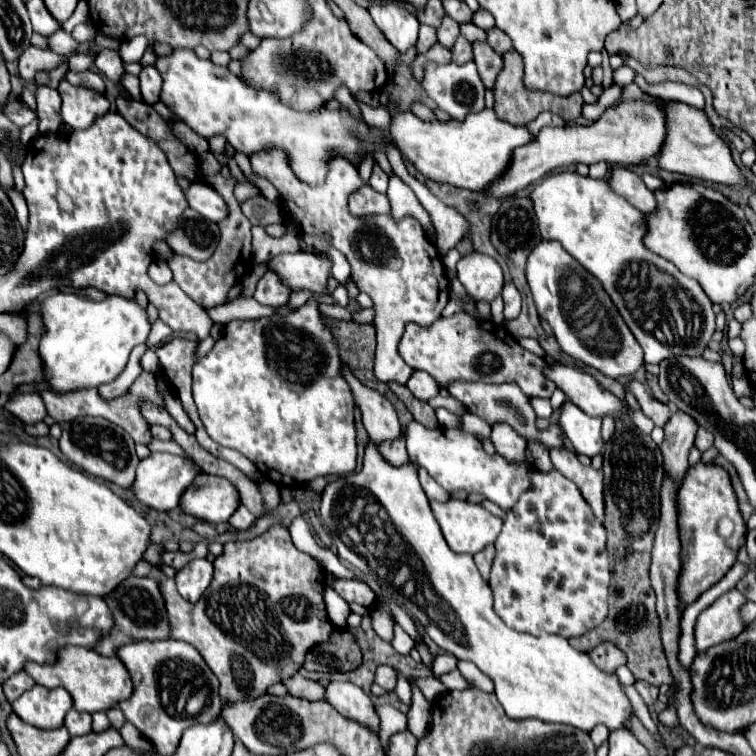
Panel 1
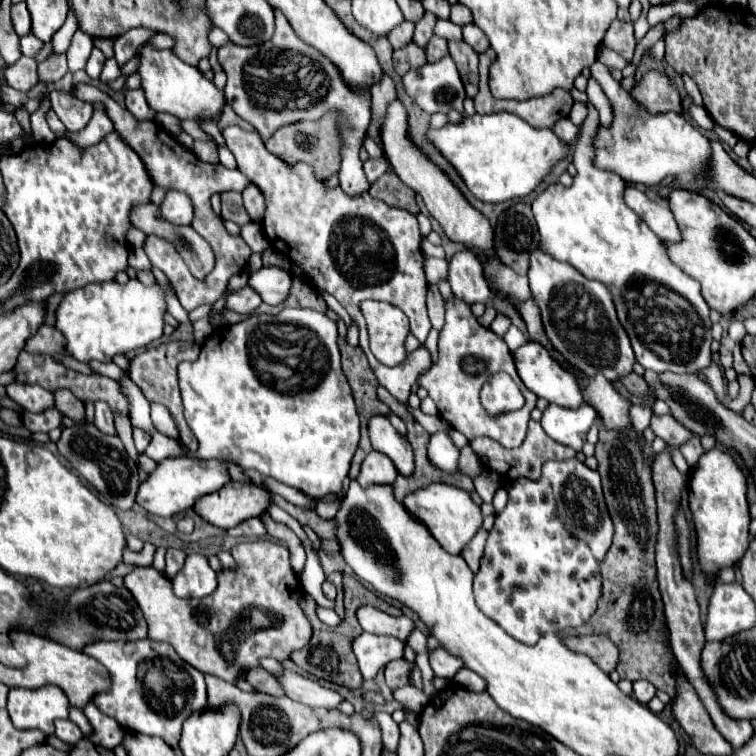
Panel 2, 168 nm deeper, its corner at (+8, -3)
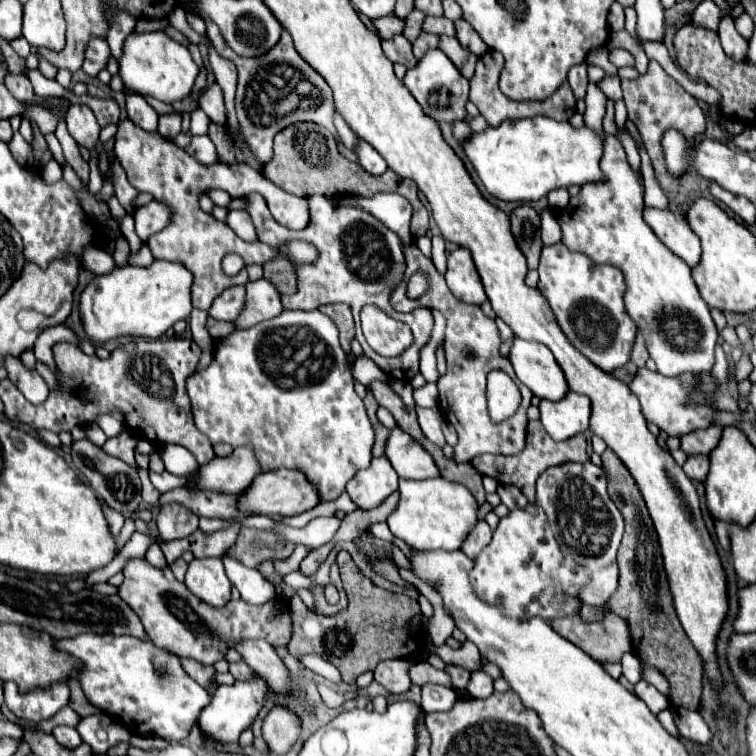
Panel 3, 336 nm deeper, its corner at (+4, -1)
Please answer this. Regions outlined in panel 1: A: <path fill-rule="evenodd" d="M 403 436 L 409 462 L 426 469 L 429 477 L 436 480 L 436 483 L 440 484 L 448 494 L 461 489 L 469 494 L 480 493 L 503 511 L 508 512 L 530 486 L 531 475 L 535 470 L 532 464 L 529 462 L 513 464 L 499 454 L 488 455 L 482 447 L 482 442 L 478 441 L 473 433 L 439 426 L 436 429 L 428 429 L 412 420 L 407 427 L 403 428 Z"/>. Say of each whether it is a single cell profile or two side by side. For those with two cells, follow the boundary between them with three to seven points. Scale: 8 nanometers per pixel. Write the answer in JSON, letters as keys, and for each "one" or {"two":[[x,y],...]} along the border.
{"A":"one"}

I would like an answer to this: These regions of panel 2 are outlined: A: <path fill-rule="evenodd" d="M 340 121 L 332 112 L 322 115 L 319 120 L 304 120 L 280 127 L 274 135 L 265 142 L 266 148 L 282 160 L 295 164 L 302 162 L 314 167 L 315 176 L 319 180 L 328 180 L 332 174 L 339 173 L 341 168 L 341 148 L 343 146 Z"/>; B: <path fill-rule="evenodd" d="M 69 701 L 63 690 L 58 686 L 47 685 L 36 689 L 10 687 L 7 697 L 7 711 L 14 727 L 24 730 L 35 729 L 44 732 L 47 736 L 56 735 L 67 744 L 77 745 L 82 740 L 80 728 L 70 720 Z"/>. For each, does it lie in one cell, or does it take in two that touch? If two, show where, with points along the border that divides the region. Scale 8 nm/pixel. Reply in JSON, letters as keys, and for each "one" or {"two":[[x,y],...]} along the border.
{"A":"one","B":{"two":[[68,718],[58,718],[54,722],[54,734]]}}

